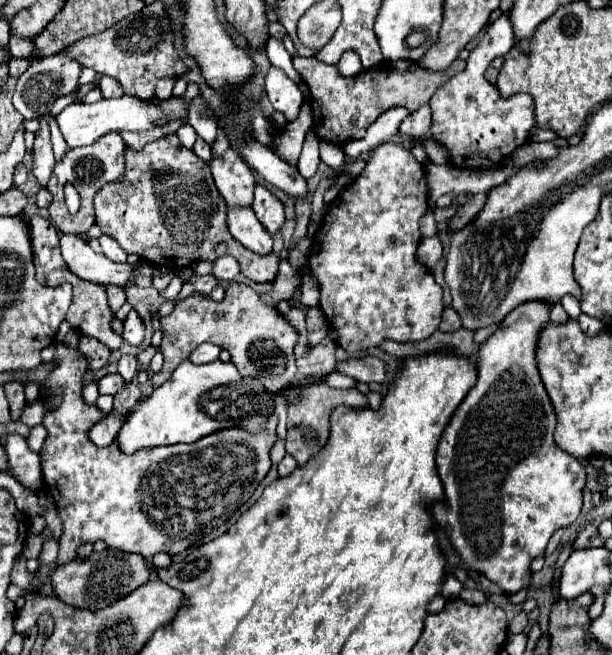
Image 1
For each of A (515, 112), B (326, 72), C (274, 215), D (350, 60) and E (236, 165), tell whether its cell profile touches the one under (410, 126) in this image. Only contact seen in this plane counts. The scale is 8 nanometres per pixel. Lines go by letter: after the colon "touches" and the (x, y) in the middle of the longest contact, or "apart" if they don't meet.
A: touches (429, 125)
B: touches (419, 107)
C: apart
D: apart
E: apart

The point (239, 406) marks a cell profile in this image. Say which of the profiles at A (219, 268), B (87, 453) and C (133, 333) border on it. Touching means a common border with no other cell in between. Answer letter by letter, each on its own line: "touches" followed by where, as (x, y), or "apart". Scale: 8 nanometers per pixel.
A: apart
B: touches (195, 441)
C: apart

